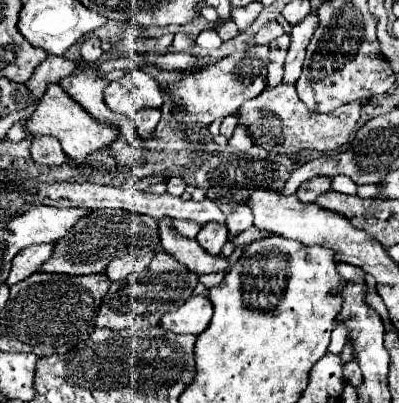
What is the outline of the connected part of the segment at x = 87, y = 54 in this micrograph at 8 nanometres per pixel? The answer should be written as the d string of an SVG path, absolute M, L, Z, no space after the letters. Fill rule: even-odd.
M96 36L84 40L82 46L80 46L80 54L82 54L82 60L84 60L84 62L96 62L96 60L102 56L100 40L98 40Z

